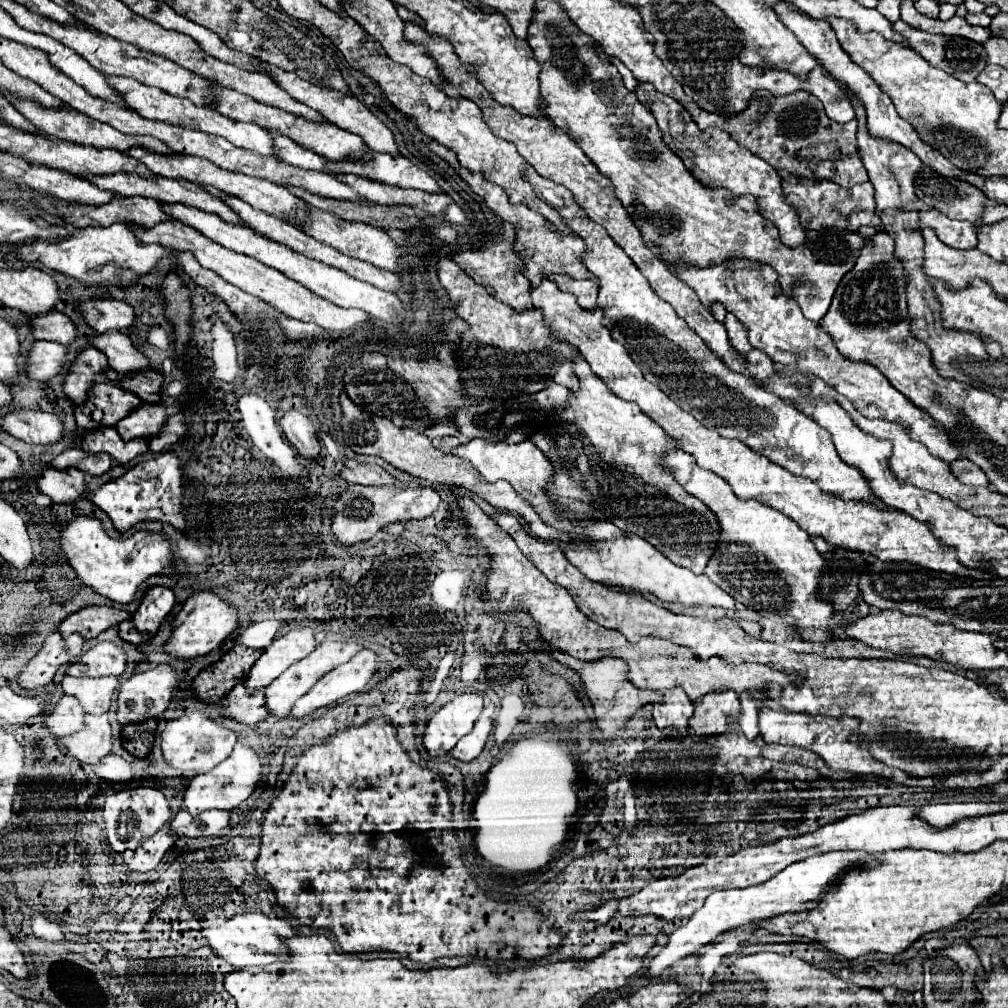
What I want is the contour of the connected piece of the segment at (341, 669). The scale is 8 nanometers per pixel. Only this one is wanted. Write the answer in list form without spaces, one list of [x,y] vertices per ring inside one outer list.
[[[360,650],[350,662],[340,664],[338,668],[324,674],[312,688],[306,692],[290,712],[290,718],[304,718],[314,714],[318,708],[328,708],[336,700],[366,690],[372,674],[376,672],[378,656],[372,650]]]

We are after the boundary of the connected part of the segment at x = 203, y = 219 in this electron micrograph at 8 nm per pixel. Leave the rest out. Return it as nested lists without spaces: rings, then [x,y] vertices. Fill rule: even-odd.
[[[160,204],[164,206],[164,210],[168,210],[168,214],[172,214],[172,218],[196,228],[198,232],[202,232],[206,238],[234,250],[240,254],[246,254],[250,258],[256,258],[258,262],[272,266],[276,270],[280,270],[284,276],[300,282],[302,286],[306,286],[308,290],[312,290],[314,294],[342,306],[342,308],[360,308],[364,312],[368,312],[374,318],[380,318],[384,322],[392,322],[392,324],[400,324],[406,318],[406,310],[402,308],[402,302],[396,298],[396,294],[392,292],[384,292],[378,288],[372,288],[366,282],[360,282],[352,276],[348,276],[346,272],[332,268],[324,262],[316,262],[312,258],[306,258],[304,254],[296,254],[294,250],[288,250],[288,246],[272,240],[272,238],[264,238],[260,232],[248,228],[248,226],[228,226],[228,222],[224,222],[222,218],[216,218],[216,214],[204,214],[204,210],[192,210],[190,206],[168,206],[168,204]]]

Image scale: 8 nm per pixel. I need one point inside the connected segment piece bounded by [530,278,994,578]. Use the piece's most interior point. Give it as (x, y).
(895, 536)

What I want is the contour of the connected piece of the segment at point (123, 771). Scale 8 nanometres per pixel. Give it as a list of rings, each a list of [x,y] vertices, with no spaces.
[[[108,754],[100,764],[94,766],[94,774],[106,782],[130,782],[132,780],[132,766],[116,756],[116,754]]]

